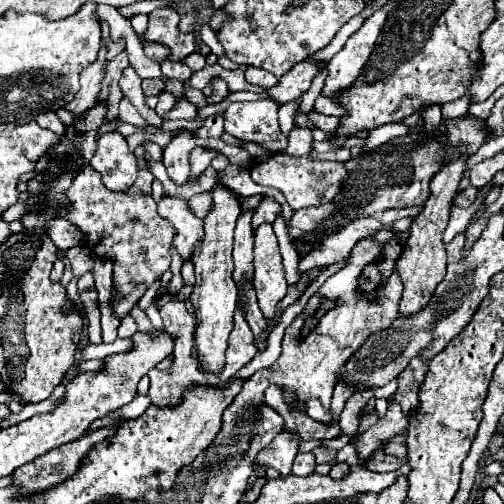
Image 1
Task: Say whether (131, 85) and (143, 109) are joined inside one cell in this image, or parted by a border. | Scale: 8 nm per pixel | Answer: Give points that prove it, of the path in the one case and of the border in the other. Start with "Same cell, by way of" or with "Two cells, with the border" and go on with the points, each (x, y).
Same cell, by way of (138, 96)

